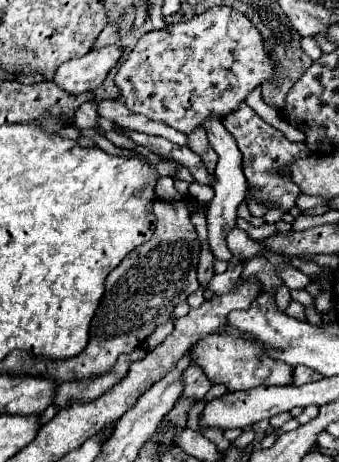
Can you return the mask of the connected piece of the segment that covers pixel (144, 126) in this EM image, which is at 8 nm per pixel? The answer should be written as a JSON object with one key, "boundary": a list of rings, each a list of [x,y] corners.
{"boundary":[[[106,98],[106,100],[98,100],[96,102],[98,106],[98,114],[124,126],[124,128],[130,128],[130,130],[138,130],[138,132],[146,132],[146,134],[154,134],[154,136],[164,136],[168,138],[170,142],[174,144],[180,144],[180,146],[186,146],[188,144],[188,136],[170,128],[170,126],[162,126],[162,122],[150,122],[148,118],[142,118],[134,112],[130,112],[120,100],[112,100],[112,98]]]}

